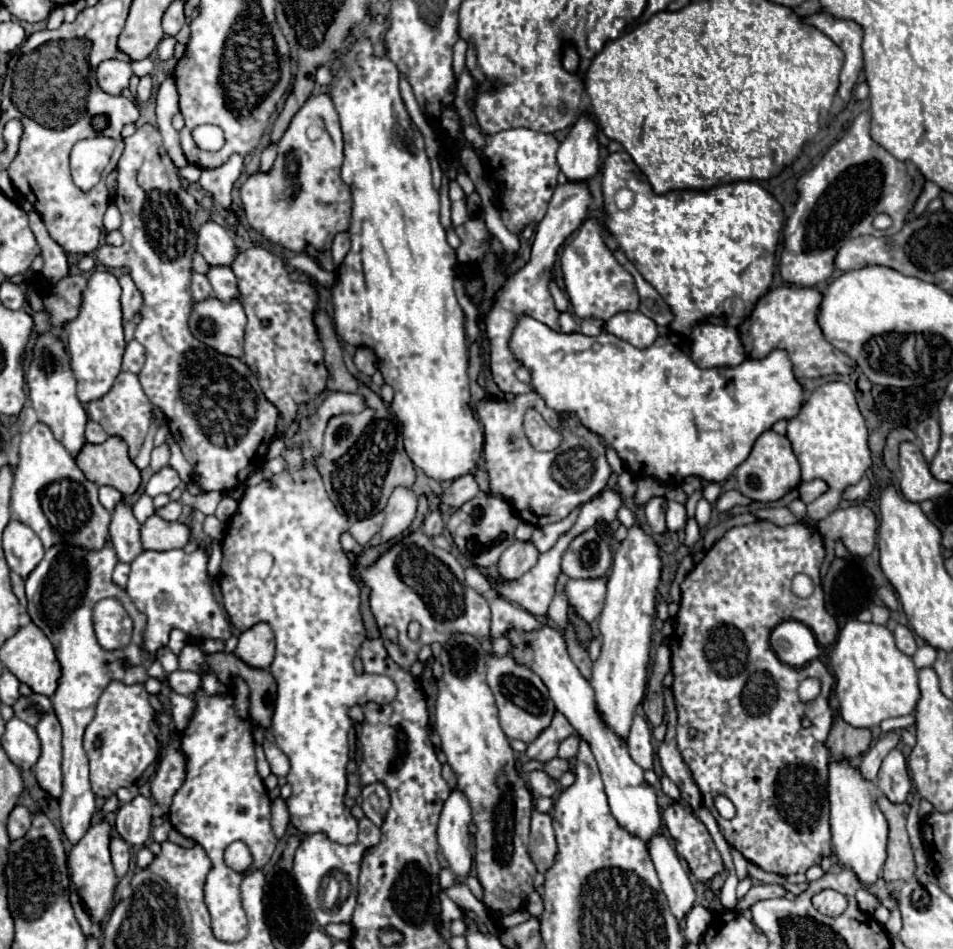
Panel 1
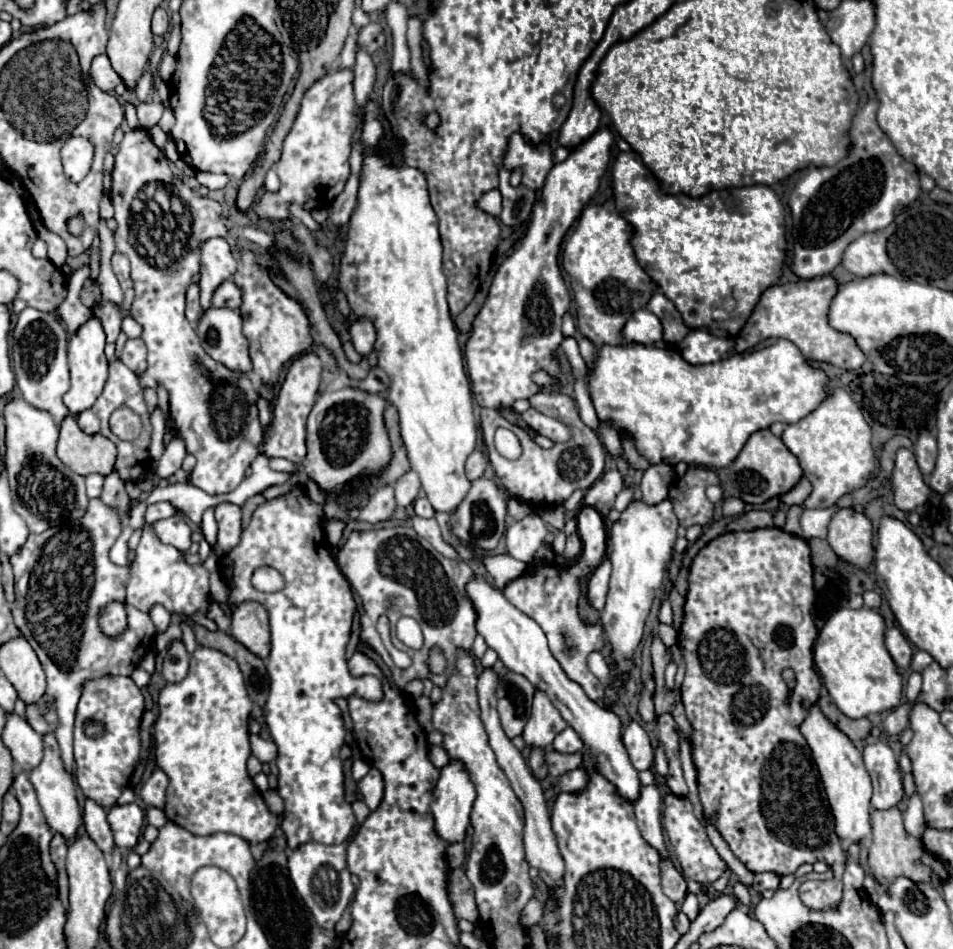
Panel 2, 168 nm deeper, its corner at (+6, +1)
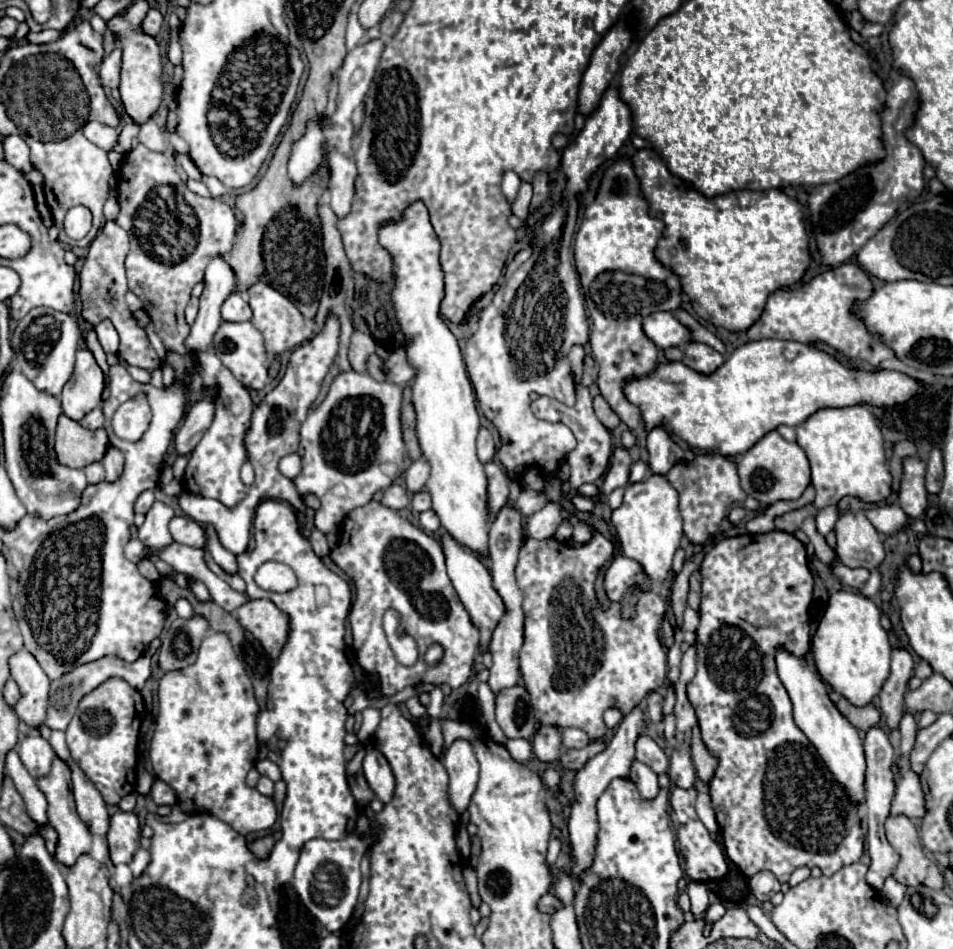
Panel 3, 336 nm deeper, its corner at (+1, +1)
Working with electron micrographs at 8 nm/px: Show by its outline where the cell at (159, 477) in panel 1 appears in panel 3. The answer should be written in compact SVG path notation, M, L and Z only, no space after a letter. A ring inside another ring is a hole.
M214 388L212 390L206 390L206 396L202 400L198 400L190 408L190 412L188 412L182 428L174 436L174 444L176 444L178 456L190 454L196 448L196 444L200 442L200 438L204 436L206 428L212 424L214 396L216 396L216 390Z

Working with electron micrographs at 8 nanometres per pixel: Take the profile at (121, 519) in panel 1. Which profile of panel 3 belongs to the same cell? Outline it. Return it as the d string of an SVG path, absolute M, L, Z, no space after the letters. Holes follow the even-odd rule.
M114 446L108 448L108 454L102 460L104 470L106 470L106 480L108 482L116 482L124 470L124 456L120 454L120 450L116 450Z

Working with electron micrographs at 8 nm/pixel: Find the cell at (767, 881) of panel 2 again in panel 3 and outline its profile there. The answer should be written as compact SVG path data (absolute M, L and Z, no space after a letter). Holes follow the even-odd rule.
M758 872L752 876L752 886L750 886L752 894L756 896L756 900L766 902L770 900L776 892L780 892L780 882L772 872Z

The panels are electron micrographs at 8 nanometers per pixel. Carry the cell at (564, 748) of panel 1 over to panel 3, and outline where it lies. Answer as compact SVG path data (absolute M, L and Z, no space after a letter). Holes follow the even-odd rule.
M562 728L562 746L564 748L584 748L590 744L590 738L588 734L584 734L582 730L578 728Z

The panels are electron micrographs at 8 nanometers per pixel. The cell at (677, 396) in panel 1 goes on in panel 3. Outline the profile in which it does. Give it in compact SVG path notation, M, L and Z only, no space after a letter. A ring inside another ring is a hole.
M756 340L756 342L748 342L748 344L736 348L736 350L730 354L730 358L728 358L716 372L712 372L712 374L700 374L700 372L696 372L696 370L684 366L682 362L662 362L662 364L658 364L650 374L646 374L646 376L636 376L636 378L626 378L624 384L622 384L622 392L624 392L624 396L628 398L628 402L632 402L634 406L638 406L638 410L640 410L640 414L642 414L642 420L644 420L644 424L646 424L646 432L654 430L656 426L662 426L662 428L666 428L668 432L672 432L676 438L682 438L682 442L684 442L686 446L690 446L692 450L702 452L702 454L708 454L708 452L710 452L710 454L716 454L716 452L720 452L720 454L726 456L726 458L728 458L728 456L736 456L736 454L744 454L744 452L750 450L766 432L776 430L780 424L798 426L800 422L804 422L810 414L814 414L814 412L820 410L820 408L830 408L830 406L832 406L832 408L842 408L842 406L854 406L854 404L864 404L864 402L874 404L874 406L894 406L894 404L902 404L902 402L910 400L918 390L920 390L920 384L918 384L914 378L910 378L910 376L906 376L906 374L902 374L902 372L878 370L878 372L870 374L870 372L862 372L862 370L848 370L848 368L844 368L840 362L836 362L832 356L828 356L826 352L820 352L820 350L814 348L814 346L806 346L806 344L800 344L800 342L794 342L794 340Z

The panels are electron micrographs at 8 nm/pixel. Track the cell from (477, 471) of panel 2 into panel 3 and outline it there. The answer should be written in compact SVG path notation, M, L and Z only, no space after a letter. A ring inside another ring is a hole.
M480 428L480 434L478 434L478 460L482 464L486 464L494 458L494 454L496 454L494 436L486 428Z

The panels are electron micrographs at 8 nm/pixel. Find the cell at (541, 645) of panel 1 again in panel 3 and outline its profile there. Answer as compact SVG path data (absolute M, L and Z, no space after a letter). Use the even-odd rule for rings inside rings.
M444 536L442 538L442 548L444 548L444 554L446 554L446 566L448 566L448 576L462 600L462 604L466 606L466 610L470 612L472 616L472 622L476 624L476 628L480 630L480 644L478 655L474 660L474 673L476 670L481 670L484 668L482 652L490 648L490 642L492 642L492 634L496 630L496 626L500 624L500 618L508 612L506 610L506 604L504 600L500 598L498 590L492 586L492 574L490 570L476 558L472 556L470 552L466 552L456 540L452 540L450 536Z

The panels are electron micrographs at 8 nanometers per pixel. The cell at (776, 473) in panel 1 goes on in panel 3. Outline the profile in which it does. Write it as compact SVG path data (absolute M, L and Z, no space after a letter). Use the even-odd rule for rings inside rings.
M772 430L742 454L742 460L738 460L738 476L742 490L748 496L756 498L764 506L770 506L778 500L800 498L810 484L810 464L806 452L796 442L788 442L776 430Z

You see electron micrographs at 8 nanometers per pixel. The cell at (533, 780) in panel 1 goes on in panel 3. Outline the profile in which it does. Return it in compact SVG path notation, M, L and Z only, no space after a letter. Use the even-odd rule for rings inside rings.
M540 726L532 738L532 750L534 756L540 762L556 762L558 754L562 750L562 742L560 742L560 728L554 726Z

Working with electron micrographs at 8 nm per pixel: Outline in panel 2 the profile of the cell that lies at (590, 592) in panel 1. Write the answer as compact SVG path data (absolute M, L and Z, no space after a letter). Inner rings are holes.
M605 558L589 576L587 584L587 594L589 602L595 610L603 610L605 606L605 596L607 596L607 584L609 584L609 574L611 574L611 562Z

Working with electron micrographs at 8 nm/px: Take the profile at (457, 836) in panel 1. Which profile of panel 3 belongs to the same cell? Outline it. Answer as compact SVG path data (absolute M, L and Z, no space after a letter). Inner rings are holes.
M456 740L446 750L442 764L450 776L448 802L458 814L464 814L468 810L472 794L476 792L480 776L480 766L472 750L472 744L468 740Z

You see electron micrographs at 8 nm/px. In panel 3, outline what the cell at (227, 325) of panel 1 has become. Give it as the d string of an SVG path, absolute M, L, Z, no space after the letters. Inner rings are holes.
M222 322L218 332L214 334L214 342L210 348L228 370L246 386L252 390L260 390L268 382L268 356L264 350L264 340L262 334L250 326L250 322ZM234 340L234 342L232 342Z

